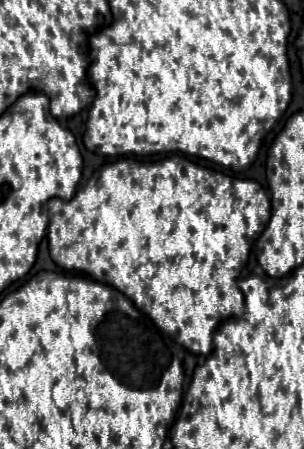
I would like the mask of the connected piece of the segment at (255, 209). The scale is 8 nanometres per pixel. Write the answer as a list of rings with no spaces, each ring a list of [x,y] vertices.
[[[170,155],[170,157],[154,161],[154,163],[136,161],[136,159],[122,159],[122,161],[116,161],[116,163],[108,163],[102,169],[98,169],[96,175],[92,175],[92,179],[79,188],[70,201],[64,202],[59,198],[52,198],[47,202],[46,207],[50,216],[48,249],[50,249],[52,261],[58,267],[62,267],[66,271],[86,273],[90,277],[96,277],[96,281],[104,281],[104,283],[116,287],[128,299],[132,299],[134,305],[142,313],[148,313],[148,317],[152,317],[152,321],[164,333],[168,333],[176,343],[184,345],[188,351],[192,351],[196,355],[208,355],[212,351],[212,337],[214,337],[220,321],[224,321],[226,317],[240,311],[238,303],[226,303],[226,301],[238,301],[238,297],[232,297],[234,293],[240,293],[238,287],[236,287],[236,279],[240,275],[238,271],[240,271],[242,263],[246,263],[246,259],[248,259],[252,241],[256,241],[256,237],[260,235],[260,229],[264,229],[264,225],[268,223],[268,217],[270,217],[270,199],[268,199],[268,195],[264,193],[264,189],[258,181],[240,179],[240,177],[234,177],[230,173],[216,171],[212,167],[194,163],[184,155]]]

